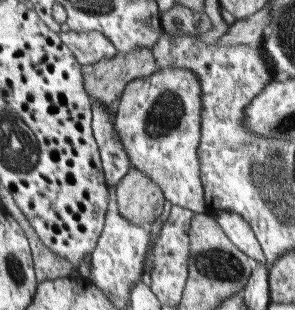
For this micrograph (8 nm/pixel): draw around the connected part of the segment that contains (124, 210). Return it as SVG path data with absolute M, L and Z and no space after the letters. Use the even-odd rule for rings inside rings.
M134 167L128 170L114 191L119 213L134 225L152 224L164 211L162 188Z

